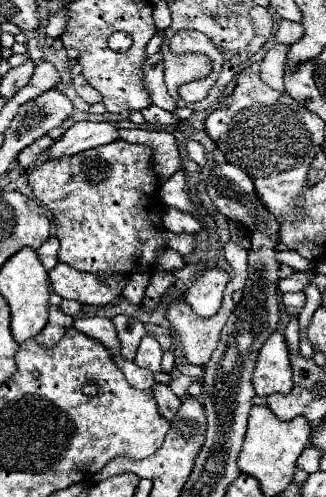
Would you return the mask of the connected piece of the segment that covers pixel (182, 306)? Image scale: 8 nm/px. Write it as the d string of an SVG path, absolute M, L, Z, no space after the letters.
M241 272L241 286L231 286L231 294L223 294L221 308L219 308L219 312L217 312L215 316L211 316L211 318L201 318L201 316L197 316L185 300L175 300L175 302L171 302L171 304L167 306L167 320L169 320L169 324L175 328L175 332L177 332L177 336L179 336L179 342L181 342L181 348L183 348L183 354L185 354L185 358L187 358L189 364L203 364L203 366L207 364L207 360L211 358L213 350L215 350L217 344L219 344L219 336L221 336L221 330L223 330L223 324L227 322L229 314L231 314L233 308L235 308L235 302L233 302L231 296L233 296L235 290L241 290L241 288L245 286L245 280L247 280L247 272Z

